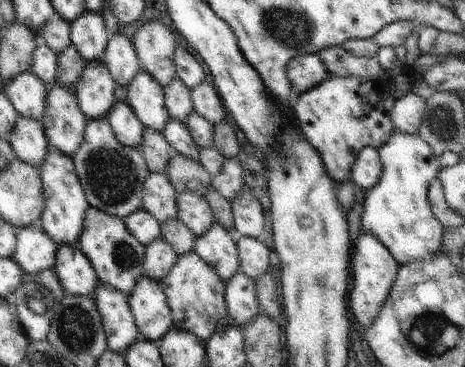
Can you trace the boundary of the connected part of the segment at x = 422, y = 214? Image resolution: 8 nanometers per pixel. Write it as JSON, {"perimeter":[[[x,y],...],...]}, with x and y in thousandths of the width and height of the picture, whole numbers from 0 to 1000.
{"perimeter":[[[854,354],[813,414],[824,474],[811,507],[785,520],[781,627],[785,638],[802,638],[837,681],[856,728],[897,708],[923,714],[948,687],[955,635],[955,616],[931,583],[920,542],[923,507],[948,460],[944,436],[905,371]]]}

